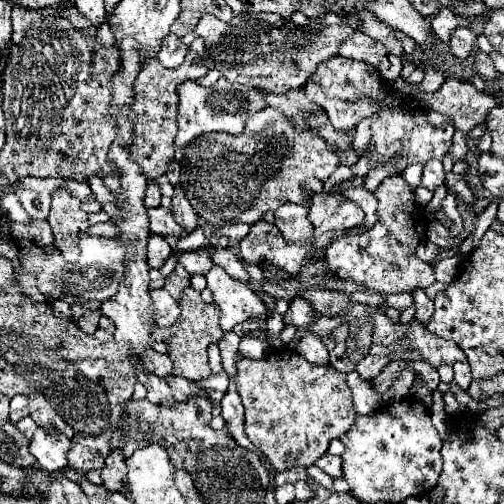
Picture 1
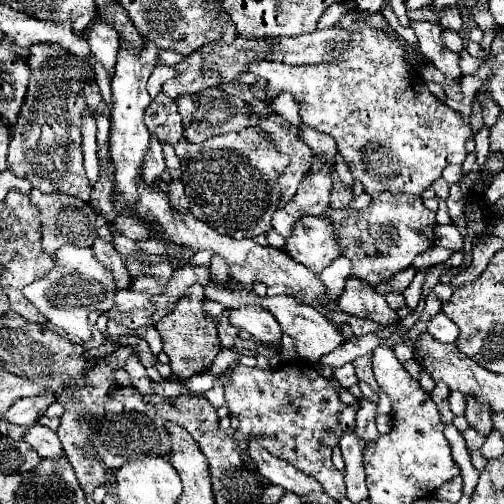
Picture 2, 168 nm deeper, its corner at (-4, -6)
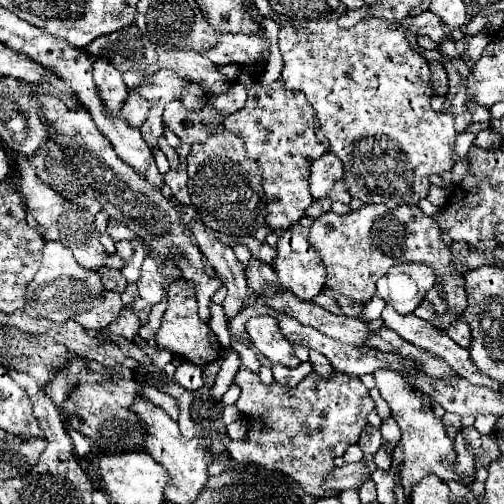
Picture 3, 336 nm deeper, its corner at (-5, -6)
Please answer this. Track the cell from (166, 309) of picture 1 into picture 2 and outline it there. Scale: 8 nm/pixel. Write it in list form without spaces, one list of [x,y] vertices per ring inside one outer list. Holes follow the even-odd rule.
[[[117,290],[115,304],[105,312],[107,320],[113,320],[127,328],[139,328],[143,324],[151,324],[151,316],[155,306],[149,302],[147,294],[139,294],[133,290]]]

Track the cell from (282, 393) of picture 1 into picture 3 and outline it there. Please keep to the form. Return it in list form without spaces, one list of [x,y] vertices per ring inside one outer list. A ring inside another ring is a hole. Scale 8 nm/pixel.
[[[246,368],[238,370],[234,384],[240,388],[240,398],[234,406],[242,412],[250,428],[246,440],[232,440],[228,444],[230,458],[262,470],[278,470],[294,478],[304,492],[324,498],[326,490],[322,486],[332,478],[334,458],[342,456],[350,444],[356,444],[368,424],[366,416],[374,408],[368,388],[358,376],[340,372],[328,380],[312,372],[298,386],[288,388],[278,382],[264,384],[258,374]]]

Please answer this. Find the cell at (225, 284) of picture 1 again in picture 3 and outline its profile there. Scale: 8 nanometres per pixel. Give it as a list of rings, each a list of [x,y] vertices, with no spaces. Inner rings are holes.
[[[270,316],[250,318],[246,322],[246,332],[250,336],[250,342],[272,364],[282,364],[288,368],[296,368],[300,364],[290,340],[286,340],[286,336],[282,336],[282,330],[278,328],[276,318],[270,318]]]

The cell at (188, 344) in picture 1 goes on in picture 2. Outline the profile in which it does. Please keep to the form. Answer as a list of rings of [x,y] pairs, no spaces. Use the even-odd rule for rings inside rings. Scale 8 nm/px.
[[[193,284],[187,288],[187,292],[177,300],[171,314],[167,314],[161,322],[157,322],[157,332],[163,340],[163,352],[171,358],[171,370],[181,376],[183,380],[191,378],[193,374],[209,370],[213,358],[221,352],[221,344],[217,338],[217,322],[215,318],[209,318],[201,310],[201,302],[205,300],[203,286]]]

